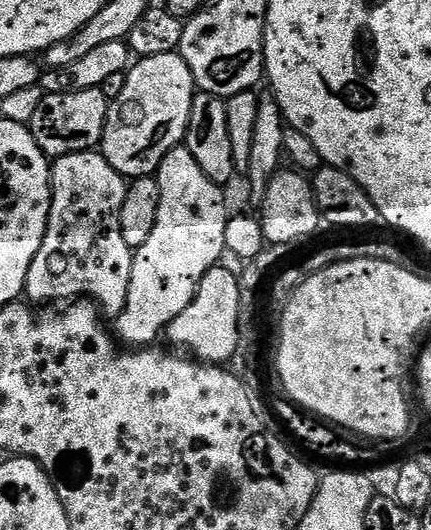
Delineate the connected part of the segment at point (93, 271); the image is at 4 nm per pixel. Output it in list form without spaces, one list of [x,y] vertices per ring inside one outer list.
[[[102,152],[54,158],[51,166],[49,223],[41,251],[37,251],[27,276],[25,297],[32,306],[51,307],[54,301],[71,303],[76,299],[90,299],[108,318],[118,318],[127,305],[129,279],[133,271],[133,251],[121,235],[121,203],[125,203],[127,186],[128,182],[106,161]]]

